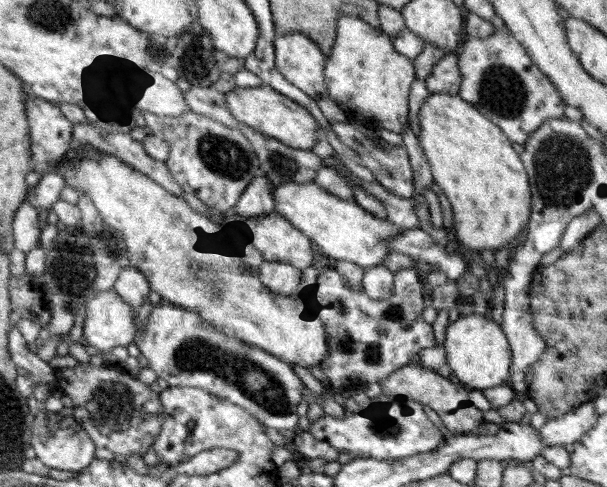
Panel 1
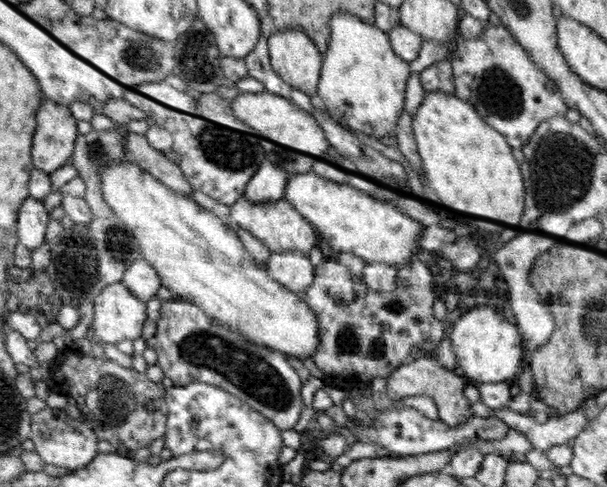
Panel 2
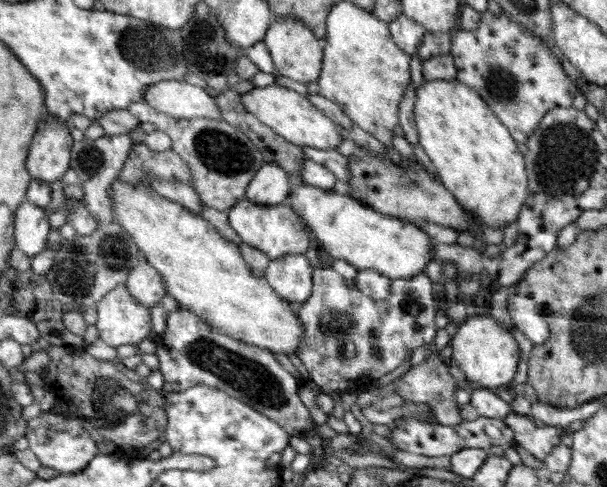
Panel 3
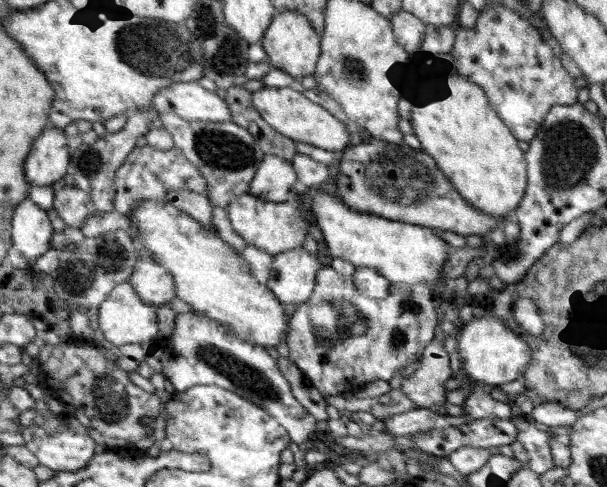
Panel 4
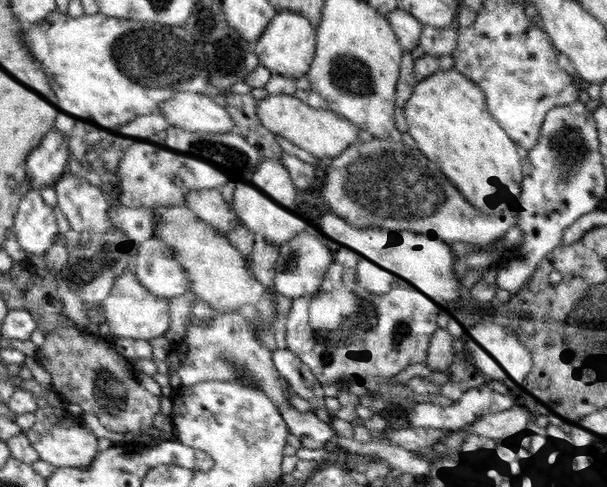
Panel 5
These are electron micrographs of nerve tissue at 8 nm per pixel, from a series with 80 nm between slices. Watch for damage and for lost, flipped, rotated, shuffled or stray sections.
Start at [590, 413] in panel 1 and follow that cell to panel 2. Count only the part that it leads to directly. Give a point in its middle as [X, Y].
[556, 430]

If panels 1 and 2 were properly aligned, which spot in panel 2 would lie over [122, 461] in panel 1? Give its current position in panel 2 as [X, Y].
[123, 458]

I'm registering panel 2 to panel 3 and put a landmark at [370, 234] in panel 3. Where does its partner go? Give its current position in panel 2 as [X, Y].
[374, 225]

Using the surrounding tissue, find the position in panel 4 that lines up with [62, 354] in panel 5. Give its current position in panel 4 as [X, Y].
[60, 358]

